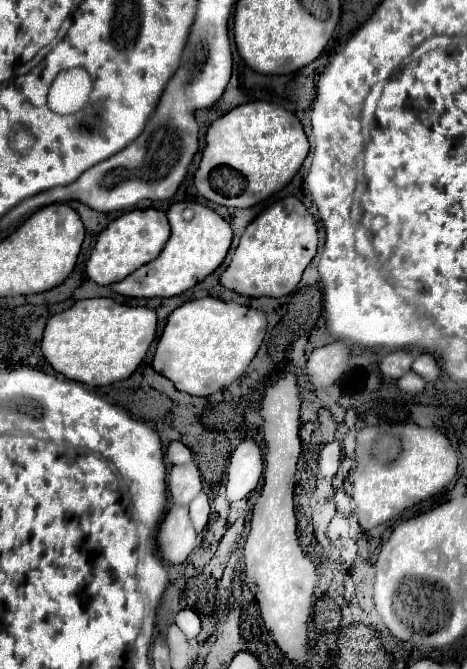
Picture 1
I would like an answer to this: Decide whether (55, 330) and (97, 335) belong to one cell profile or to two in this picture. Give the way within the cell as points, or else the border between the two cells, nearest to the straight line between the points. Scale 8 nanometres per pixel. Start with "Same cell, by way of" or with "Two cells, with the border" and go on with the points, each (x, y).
Same cell, by way of (78, 333), (95, 333)

